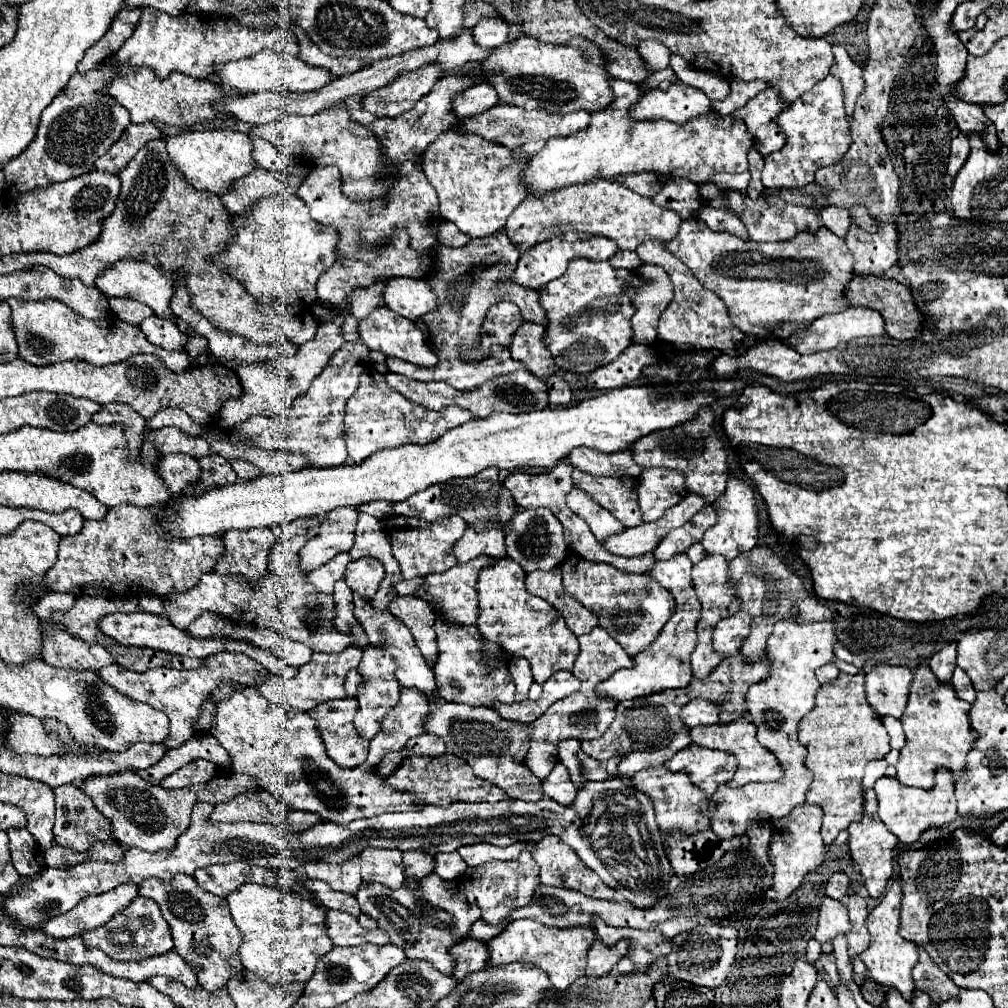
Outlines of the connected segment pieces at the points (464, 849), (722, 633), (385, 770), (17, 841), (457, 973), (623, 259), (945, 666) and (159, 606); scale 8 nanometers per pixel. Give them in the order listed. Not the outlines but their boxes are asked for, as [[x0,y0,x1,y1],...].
[[457,842,525,866],[713,614,751,658],[375,752,403,778],[7,828,45,878],[449,942,487,982],[609,250,641,270],[929,642,957,682],[139,596,165,614]]

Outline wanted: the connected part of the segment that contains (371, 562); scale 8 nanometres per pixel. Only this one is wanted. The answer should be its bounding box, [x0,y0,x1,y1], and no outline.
[345,558,383,600]

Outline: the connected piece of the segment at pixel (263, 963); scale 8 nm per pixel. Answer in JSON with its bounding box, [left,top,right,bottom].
[227,884,333,986]

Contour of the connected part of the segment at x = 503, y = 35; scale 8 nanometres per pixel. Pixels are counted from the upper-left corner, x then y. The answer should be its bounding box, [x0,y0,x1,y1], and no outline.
[471,18,509,48]

